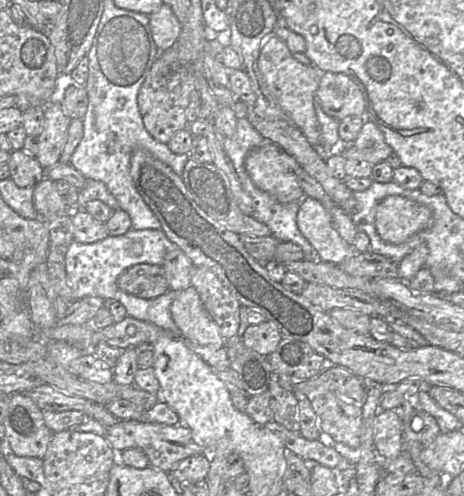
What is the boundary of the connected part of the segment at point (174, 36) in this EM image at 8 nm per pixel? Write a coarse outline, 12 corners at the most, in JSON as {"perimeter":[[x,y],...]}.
{"perimeter":[[167,4],[149,15],[159,54],[175,46],[181,23]]}

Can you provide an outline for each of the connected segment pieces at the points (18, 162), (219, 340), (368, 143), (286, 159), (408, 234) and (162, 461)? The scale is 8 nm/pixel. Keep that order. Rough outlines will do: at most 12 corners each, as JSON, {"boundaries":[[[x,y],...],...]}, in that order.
{"boundaries":[[[12,151],[10,179],[20,188],[34,187],[45,177],[37,159]],[[192,286],[170,306],[181,332],[202,346],[222,347],[217,324]],[[365,121],[352,143],[372,165],[393,152],[382,131]],[[272,142],[250,151],[254,185],[280,203],[307,197],[291,155]],[[391,195],[376,207],[383,241],[402,244],[426,229],[428,207]],[[120,421],[104,437],[117,455],[140,449],[170,473],[208,453],[182,425]]]}

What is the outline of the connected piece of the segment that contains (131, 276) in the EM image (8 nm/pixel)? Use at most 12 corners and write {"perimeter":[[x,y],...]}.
{"perimeter":[[137,264],[117,279],[124,292],[142,299],[165,294],[162,266]]}

